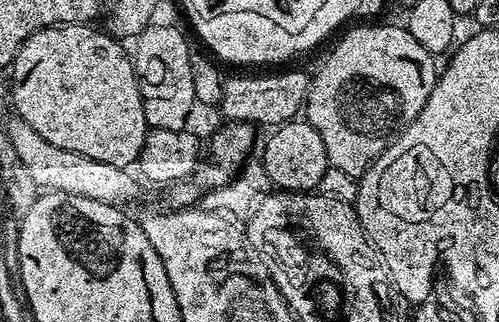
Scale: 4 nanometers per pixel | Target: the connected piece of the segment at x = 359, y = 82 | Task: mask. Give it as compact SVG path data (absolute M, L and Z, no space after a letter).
M380 21L356 25L360 27L350 28L337 41L328 60L311 76L308 98L302 108L303 118L318 129L318 137L322 137L322 145L326 145L328 166L341 170L355 181L414 122L418 113L422 113L422 105L426 105L438 78L437 60L410 37L407 26L391 27L388 23L376 22Z

